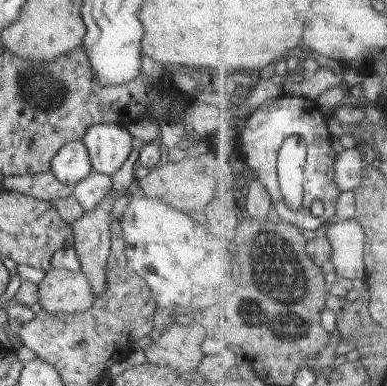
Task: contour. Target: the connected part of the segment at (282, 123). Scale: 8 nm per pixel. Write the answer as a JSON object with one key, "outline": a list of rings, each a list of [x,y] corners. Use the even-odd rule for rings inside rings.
{"outline":[[[290,95],[281,99],[269,100],[257,110],[255,115],[239,124],[243,124],[243,126],[239,130],[239,136],[235,136],[237,142],[234,144],[234,150],[243,152],[237,156],[245,156],[247,164],[251,164],[255,168],[255,178],[263,180],[271,194],[275,196],[274,201],[277,202],[277,208],[283,219],[302,229],[318,232],[319,228],[325,226],[327,220],[333,220],[337,216],[339,199],[344,193],[341,184],[337,182],[336,165],[340,154],[337,154],[337,150],[333,148],[335,137],[329,130],[328,116],[321,110],[321,104],[317,102],[316,98]],[[293,135],[303,136],[310,144],[310,163],[306,168],[306,202],[303,211],[297,211],[289,206],[280,181],[281,148],[284,148],[287,139]],[[315,200],[323,201],[326,210],[323,216],[317,217],[313,214],[311,206],[315,204]]]}

